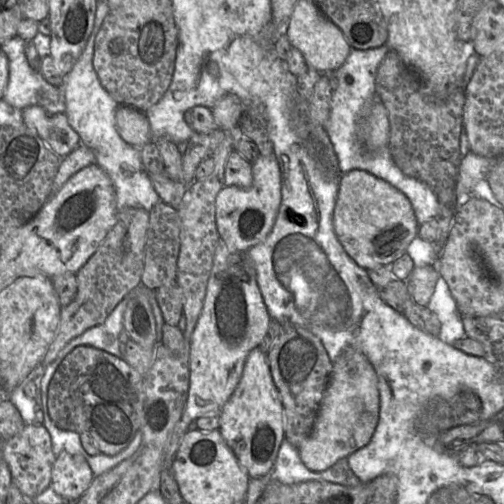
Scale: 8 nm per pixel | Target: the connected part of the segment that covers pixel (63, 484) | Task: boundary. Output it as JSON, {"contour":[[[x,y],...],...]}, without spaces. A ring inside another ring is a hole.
{"contour":[[[62,453],[53,465],[50,486],[60,496],[75,502],[87,491],[94,478],[82,455]]]}

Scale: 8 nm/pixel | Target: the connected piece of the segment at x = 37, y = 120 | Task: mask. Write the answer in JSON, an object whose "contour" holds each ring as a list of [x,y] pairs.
{"contour":[[[33,105],[22,109],[22,117],[25,125],[35,129],[51,150],[62,158],[82,145],[65,113],[49,113],[43,107]]]}

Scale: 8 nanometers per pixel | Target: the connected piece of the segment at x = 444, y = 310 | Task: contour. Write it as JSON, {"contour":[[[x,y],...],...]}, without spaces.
{"contour":[[[441,276],[427,308],[437,316],[441,323],[438,335],[440,340],[451,345],[464,337],[461,315],[446,281]]]}

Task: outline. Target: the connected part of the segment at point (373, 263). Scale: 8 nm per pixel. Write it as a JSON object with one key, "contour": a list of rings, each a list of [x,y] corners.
{"contour":[[[351,170],[340,178],[333,211],[335,234],[346,253],[366,270],[390,266],[407,252],[409,244],[417,237],[419,224],[411,202],[401,191],[391,184],[362,170]]]}

